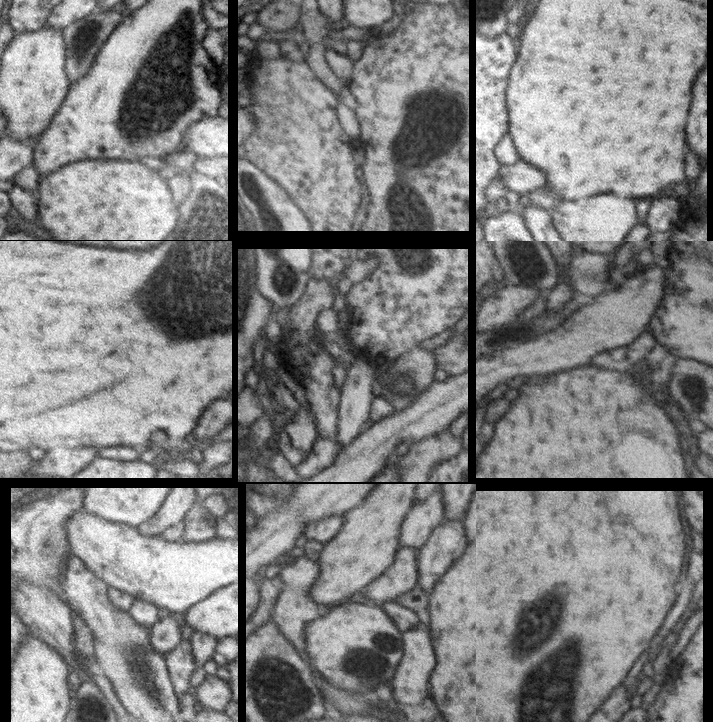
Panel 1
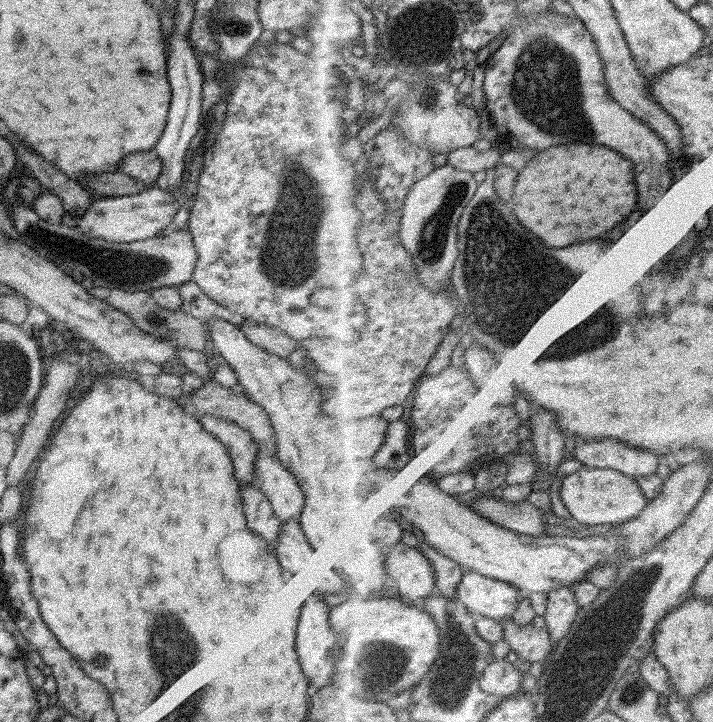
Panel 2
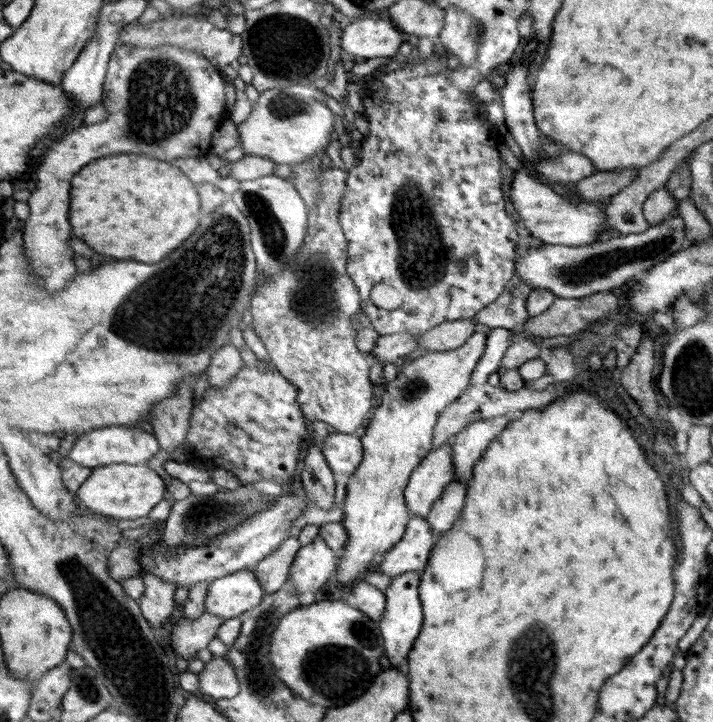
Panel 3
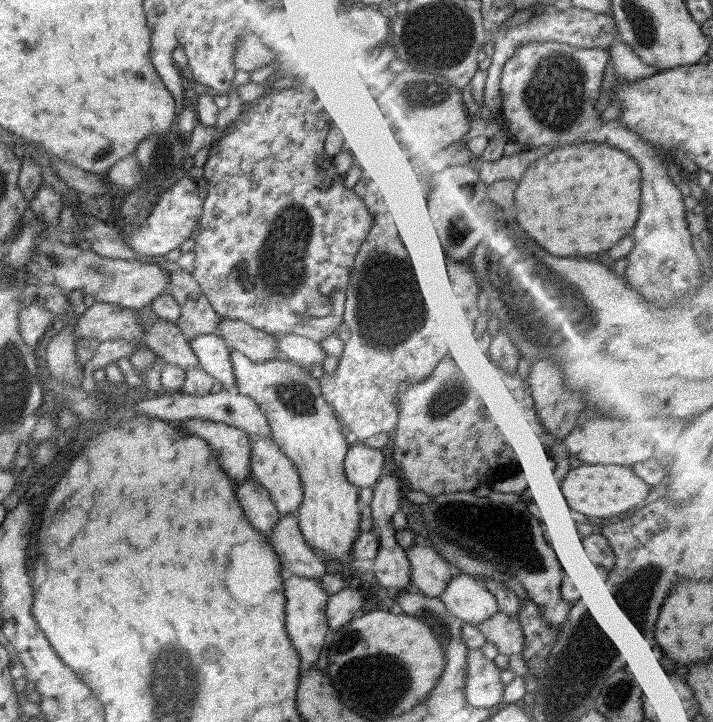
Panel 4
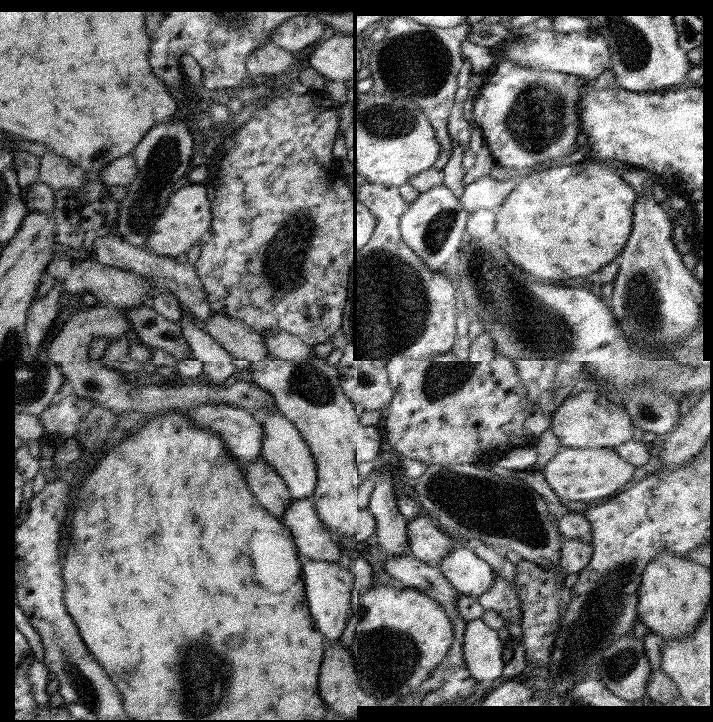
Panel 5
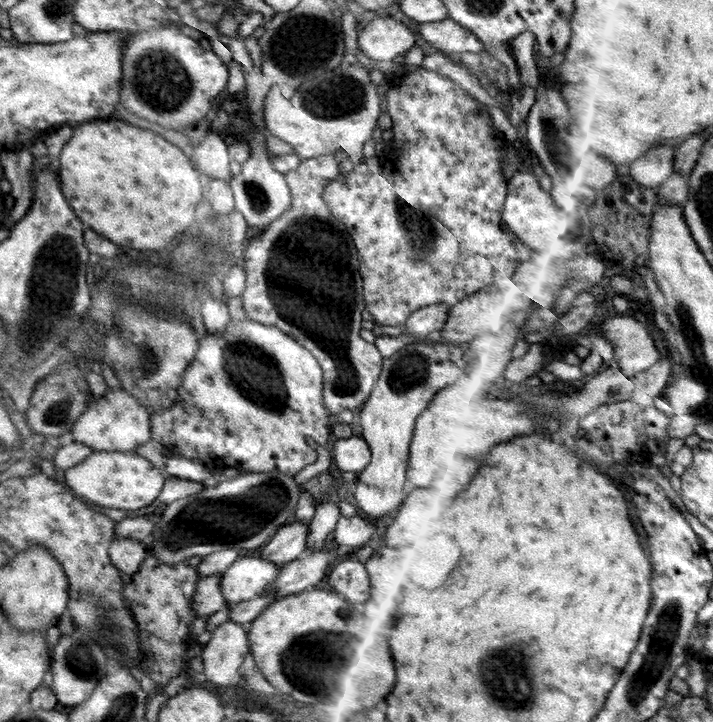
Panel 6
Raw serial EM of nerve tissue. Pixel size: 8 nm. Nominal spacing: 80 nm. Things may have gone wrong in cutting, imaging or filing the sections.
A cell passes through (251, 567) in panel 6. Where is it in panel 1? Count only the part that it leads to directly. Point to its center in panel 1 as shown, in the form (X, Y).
(225, 613)

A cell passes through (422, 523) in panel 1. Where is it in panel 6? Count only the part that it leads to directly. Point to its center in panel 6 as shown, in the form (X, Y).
(437, 432)

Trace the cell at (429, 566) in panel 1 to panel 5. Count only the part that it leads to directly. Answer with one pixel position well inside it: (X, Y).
(271, 491)

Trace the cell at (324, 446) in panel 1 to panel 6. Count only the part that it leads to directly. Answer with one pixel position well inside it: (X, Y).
(351, 455)

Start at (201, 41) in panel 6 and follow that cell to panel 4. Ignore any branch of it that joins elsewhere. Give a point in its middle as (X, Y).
(549, 93)

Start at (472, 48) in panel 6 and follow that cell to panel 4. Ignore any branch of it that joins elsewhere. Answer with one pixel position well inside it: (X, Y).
(250, 55)

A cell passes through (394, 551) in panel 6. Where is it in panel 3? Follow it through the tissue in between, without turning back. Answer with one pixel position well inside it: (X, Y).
(401, 620)

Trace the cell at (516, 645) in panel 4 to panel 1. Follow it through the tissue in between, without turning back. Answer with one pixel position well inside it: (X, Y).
(180, 663)

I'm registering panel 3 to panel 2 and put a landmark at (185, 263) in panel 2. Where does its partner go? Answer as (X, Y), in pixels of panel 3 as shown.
(518, 267)

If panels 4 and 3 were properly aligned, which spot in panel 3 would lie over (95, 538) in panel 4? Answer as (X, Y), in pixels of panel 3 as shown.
(606, 526)

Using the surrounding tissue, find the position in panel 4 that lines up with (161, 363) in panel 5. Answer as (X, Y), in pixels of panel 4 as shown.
(140, 375)

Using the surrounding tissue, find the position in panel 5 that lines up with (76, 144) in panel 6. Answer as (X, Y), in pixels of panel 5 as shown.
(618, 184)

